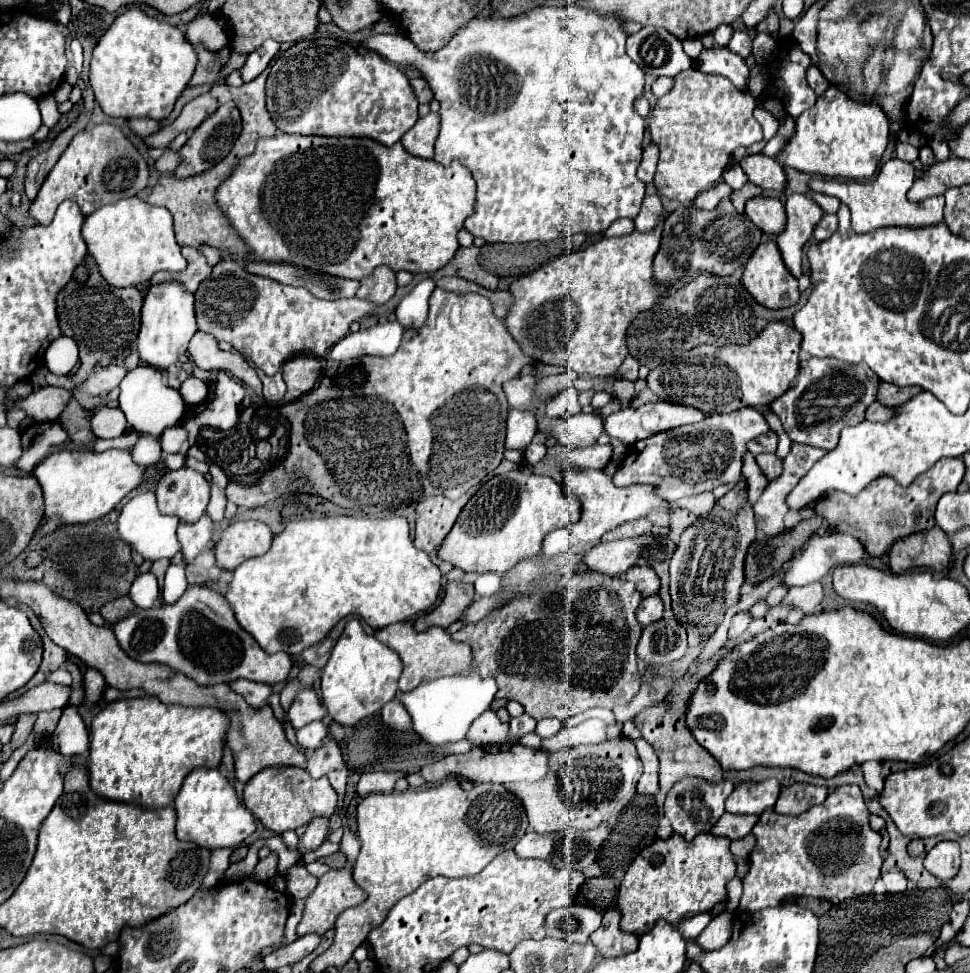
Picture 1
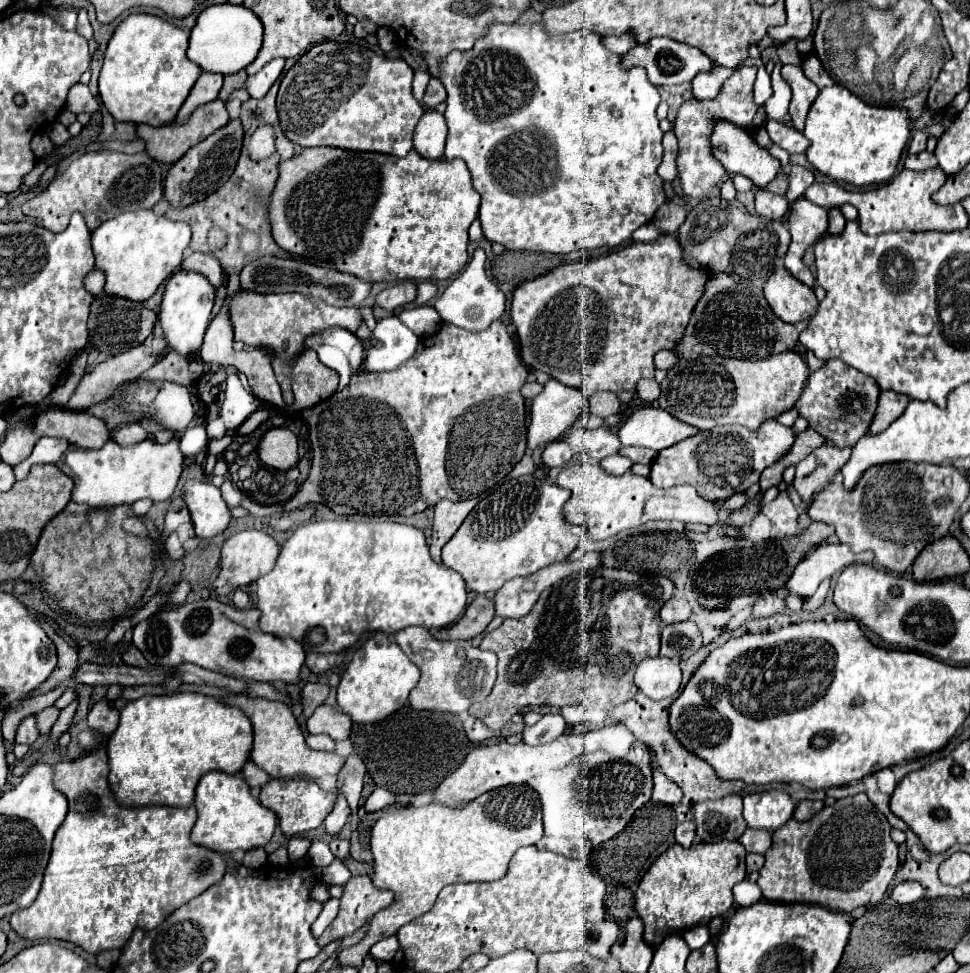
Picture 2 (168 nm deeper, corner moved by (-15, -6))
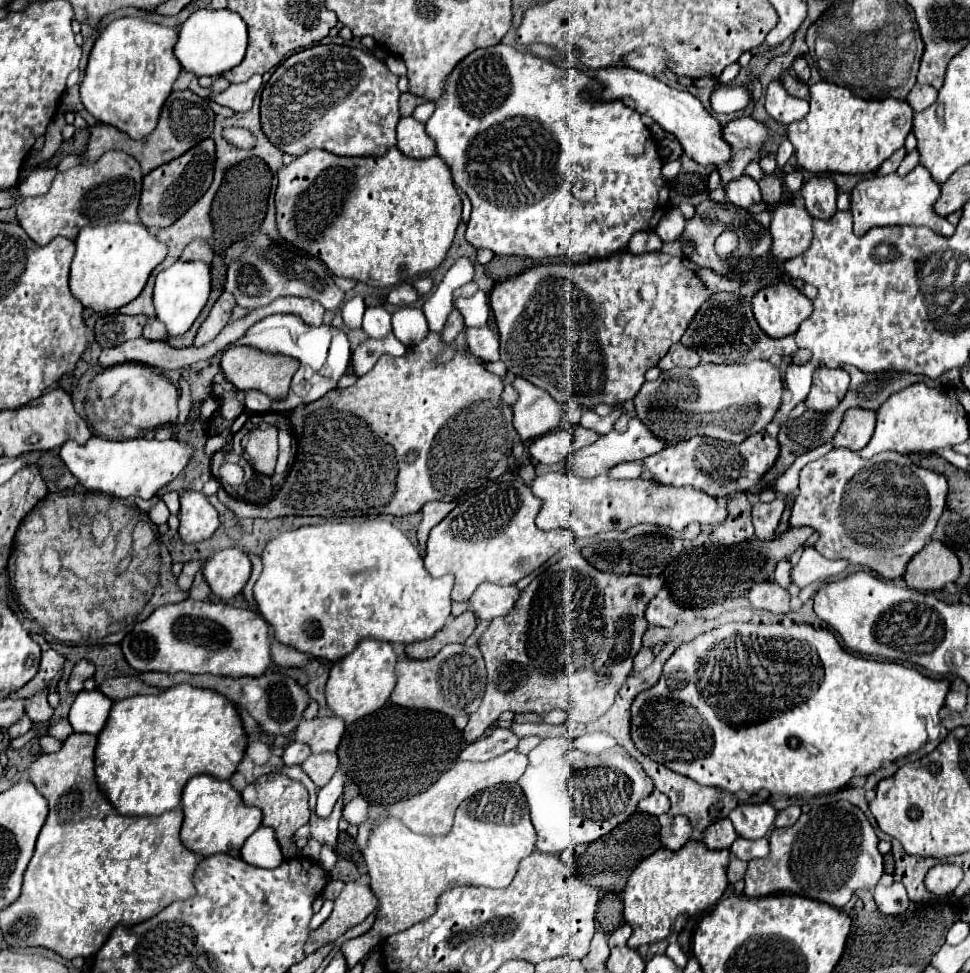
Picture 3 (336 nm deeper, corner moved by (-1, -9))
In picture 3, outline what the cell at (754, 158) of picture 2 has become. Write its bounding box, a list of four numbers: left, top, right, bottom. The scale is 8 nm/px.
[594,68,732,168]

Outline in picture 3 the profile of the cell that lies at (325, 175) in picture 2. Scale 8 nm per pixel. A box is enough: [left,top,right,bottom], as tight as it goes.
[276,148,462,288]

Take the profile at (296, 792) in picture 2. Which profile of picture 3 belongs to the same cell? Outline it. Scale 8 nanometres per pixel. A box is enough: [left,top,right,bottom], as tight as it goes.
[242,772,310,858]

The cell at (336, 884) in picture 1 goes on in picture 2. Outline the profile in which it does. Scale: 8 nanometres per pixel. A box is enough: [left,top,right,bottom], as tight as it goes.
[318,875,392,947]

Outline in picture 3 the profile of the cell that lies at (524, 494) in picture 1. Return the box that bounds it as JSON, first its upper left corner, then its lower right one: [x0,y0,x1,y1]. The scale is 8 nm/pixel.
[424,480,572,602]

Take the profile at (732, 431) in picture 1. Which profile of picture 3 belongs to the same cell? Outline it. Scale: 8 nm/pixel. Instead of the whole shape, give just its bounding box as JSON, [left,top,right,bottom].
[642,430,780,498]

